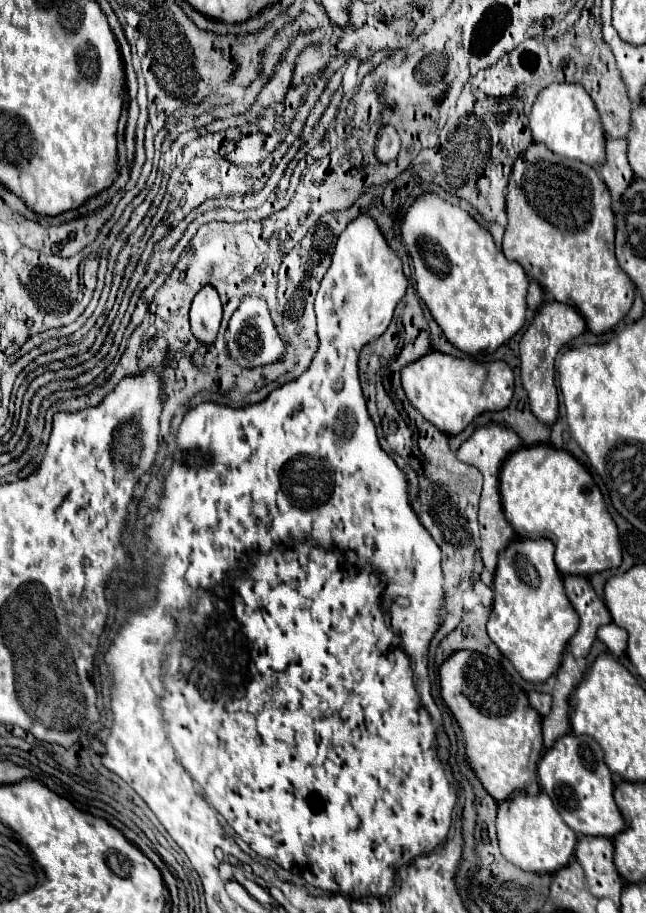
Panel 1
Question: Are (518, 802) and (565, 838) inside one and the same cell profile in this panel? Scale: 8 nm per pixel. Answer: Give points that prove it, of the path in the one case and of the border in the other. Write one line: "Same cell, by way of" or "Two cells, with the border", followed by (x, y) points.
Same cell, by way of (554, 844)

